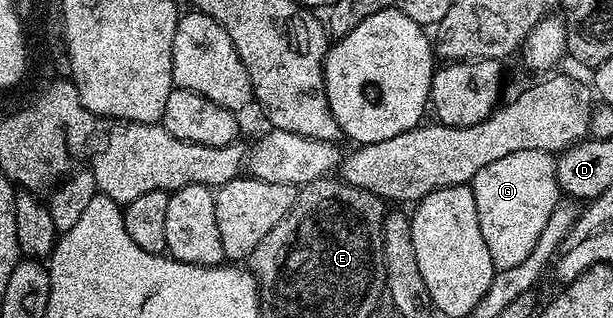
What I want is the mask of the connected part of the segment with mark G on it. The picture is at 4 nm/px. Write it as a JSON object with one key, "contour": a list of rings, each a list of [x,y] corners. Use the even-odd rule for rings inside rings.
{"contour":[[[547,150],[511,152],[511,156],[503,156],[503,160],[495,160],[495,164],[483,167],[473,177],[471,185],[475,196],[475,208],[479,212],[479,228],[483,240],[487,240],[487,252],[491,252],[494,267],[497,270],[506,270],[515,268],[515,264],[523,264],[523,260],[531,256],[531,248],[539,244],[539,236],[543,228],[547,228],[547,220],[559,201],[554,155]]]}

